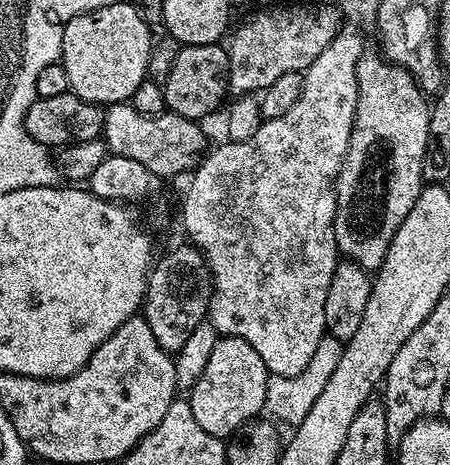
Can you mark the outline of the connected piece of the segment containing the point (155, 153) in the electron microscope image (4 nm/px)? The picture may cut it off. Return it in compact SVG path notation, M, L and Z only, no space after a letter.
M125 102L107 105L102 139L105 149L111 155L134 158L134 162L142 162L142 166L146 166L150 174L164 178L176 176L179 172L187 173L200 163L206 152L204 132L200 127L197 121L182 118L167 110L157 116L138 114L138 110L134 110L130 102Z

